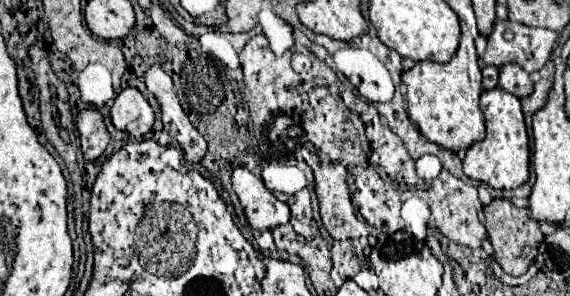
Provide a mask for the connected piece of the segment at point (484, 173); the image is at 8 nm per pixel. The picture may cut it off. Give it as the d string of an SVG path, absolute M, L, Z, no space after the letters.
M503 89L483 91L481 111L485 115L487 137L467 149L463 171L467 177L485 183L497 191L517 189L529 181L529 135L525 127L521 101Z

